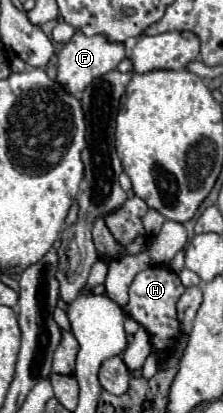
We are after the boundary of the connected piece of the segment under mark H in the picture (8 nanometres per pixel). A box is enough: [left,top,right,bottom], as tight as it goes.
[123,266,185,350]

